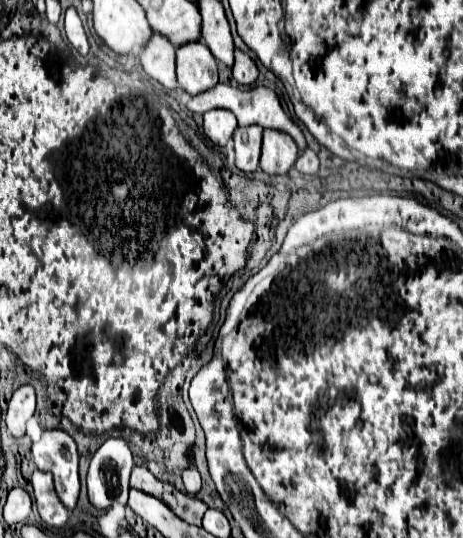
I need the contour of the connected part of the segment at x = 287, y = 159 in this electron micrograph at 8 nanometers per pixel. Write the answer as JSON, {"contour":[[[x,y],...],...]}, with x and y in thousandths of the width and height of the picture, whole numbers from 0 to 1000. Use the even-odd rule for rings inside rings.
{"contour":[[[594,240],[568,243],[568,281],[559,310],[577,325],[616,325],[641,296],[641,270],[616,247]]]}

